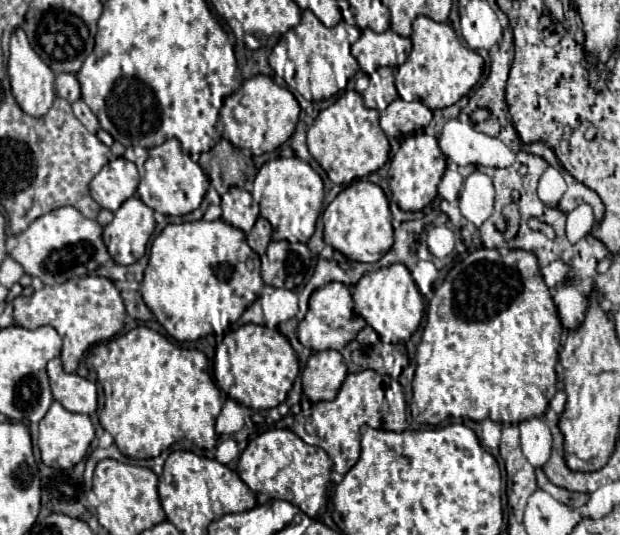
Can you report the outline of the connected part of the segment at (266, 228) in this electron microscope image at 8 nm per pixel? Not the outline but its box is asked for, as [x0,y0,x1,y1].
[247,217,271,255]

